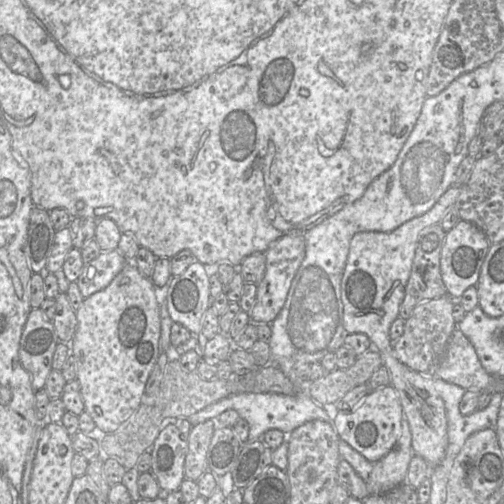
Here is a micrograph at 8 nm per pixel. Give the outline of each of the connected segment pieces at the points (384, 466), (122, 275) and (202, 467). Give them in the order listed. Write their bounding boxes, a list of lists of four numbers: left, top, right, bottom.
[[366,415,413,494],[70,261,160,434],[184,420,216,481]]

